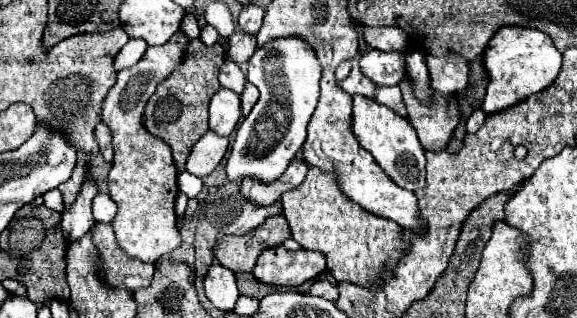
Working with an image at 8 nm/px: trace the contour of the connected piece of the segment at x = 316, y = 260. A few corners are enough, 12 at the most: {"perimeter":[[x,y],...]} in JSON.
{"perimeter":[[266,249],[252,275],[298,287],[326,269],[318,251]]}

